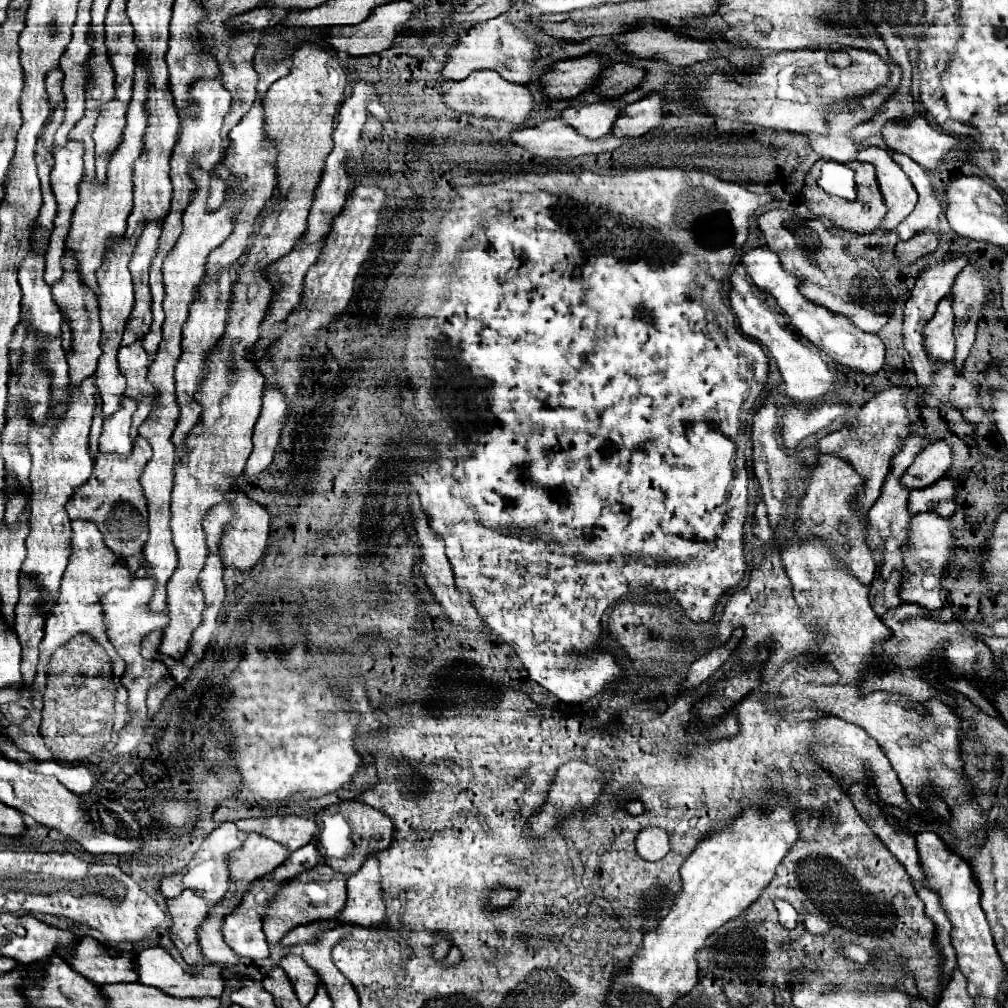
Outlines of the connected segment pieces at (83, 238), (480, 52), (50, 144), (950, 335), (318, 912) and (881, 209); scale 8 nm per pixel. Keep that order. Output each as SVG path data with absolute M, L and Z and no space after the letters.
M138 62L136 64L136 80L134 80L134 98L130 102L130 110L128 110L128 124L124 130L124 138L122 144L118 146L118 150L112 154L110 164L108 164L108 182L106 186L100 186L98 180L88 180L84 178L80 184L80 200L74 208L74 216L72 216L72 228L66 240L66 248L74 252L78 264L80 264L80 276L84 280L84 284L88 284L94 292L96 292L96 270L100 268L102 260L104 260L104 252L106 252L106 242L108 236L114 234L124 234L126 232L126 218L132 210L132 164L134 160L140 156L142 148L144 148L144 130L146 130L146 92L148 92L148 76L144 72L144 64Z
M502 14L498 18L474 24L472 30L466 36L462 36L456 42L456 46L448 50L448 62L442 68L442 76L450 80L460 80L468 76L468 72L486 68L486 70L496 70L504 80L512 84L526 84L538 54L540 54L538 46L526 40L526 36L514 24L510 24L508 16Z
M56 110L54 112L54 120L46 126L46 130L44 130L44 144L46 144L46 148L54 148L54 132L56 132L56 128L62 124L62 116L64 116L64 112L62 110Z
M948 298L940 300L934 318L924 326L924 350L934 362L954 358L954 314Z
M316 864L310 870L296 874L280 892L270 900L266 914L264 914L264 934L268 944L278 944L278 940L292 928L300 924L308 924L314 920L336 918L338 912L346 904L346 878L332 872L326 864Z
M866 164L856 166L856 176L858 176L858 198L854 202L838 200L836 196L828 196L816 184L804 186L804 198L806 198L808 210L816 216L826 216L834 228L840 228L846 232L874 232L880 226L882 218L886 216L886 204L878 190L876 174L874 174L874 170L870 170L870 166L866 166Z

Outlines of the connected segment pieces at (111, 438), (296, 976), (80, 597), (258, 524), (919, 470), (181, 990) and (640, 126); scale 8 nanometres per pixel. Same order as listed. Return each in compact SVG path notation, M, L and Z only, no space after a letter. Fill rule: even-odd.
M124 400L120 410L104 420L104 432L100 438L100 452L116 452L116 454L130 454L130 420L136 410L136 402Z
M290 954L290 956L282 958L280 966L288 974L288 978L292 980L292 986L294 986L294 992L296 992L298 1000L306 1006L314 998L318 986L322 984L320 974L314 968L310 968L302 960L300 954Z
M76 520L72 522L72 554L68 558L68 566L64 570L58 594L54 598L52 610L48 612L44 640L40 642L40 656L44 662L68 640L74 636L86 634L96 642L108 642L104 636L104 622L102 622L102 606L100 596L104 596L112 588L128 588L132 582L132 574L128 572L122 558L118 558L102 538L102 532L92 520Z
M238 492L238 496L230 504L234 510L234 520L228 524L228 528L224 530L224 536L220 540L220 556L222 556L224 566L232 566L238 570L250 570L258 562L258 558L264 554L264 548L268 542L270 516L258 502L250 500L242 492Z
M936 440L932 444L928 444L926 448L922 448L914 462L910 464L910 468L904 472L902 484L906 488L924 488L934 484L936 480L944 478L946 470L952 464L952 454L950 454L950 446L944 440Z
M160 946L142 950L138 954L138 966L136 966L138 982L154 986L154 988L160 988L162 992L172 994L172 996L222 996L222 992L224 992L222 970L224 970L222 964L206 964L196 974L184 972L182 966Z
M652 94L648 98L642 98L634 104L628 104L620 110L620 116L616 118L616 124L612 124L612 134L616 136L644 136L646 132L654 130L662 120L662 96ZM636 106L642 106L642 110L636 110Z

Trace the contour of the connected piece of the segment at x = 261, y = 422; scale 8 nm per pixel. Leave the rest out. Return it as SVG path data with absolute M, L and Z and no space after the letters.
M278 388L266 390L262 398L262 414L254 428L254 438L252 438L254 450L244 468L246 476L256 476L258 472L270 466L280 438L280 430L286 422L286 414L288 414L286 396Z

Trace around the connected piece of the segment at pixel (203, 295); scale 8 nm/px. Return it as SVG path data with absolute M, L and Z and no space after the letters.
M218 274L216 278L204 278L198 284L198 296L194 298L192 306L190 306L190 316L184 324L184 334L182 334L182 356L176 364L176 396L178 396L178 406L180 406L180 418L178 418L178 426L174 430L172 442L176 444L178 454L184 454L184 442L188 432L196 426L202 410L200 406L194 402L194 392L200 384L200 376L204 372L204 360L206 360L206 352L212 348L212 344L216 344L216 340L220 340L220 336L224 334L224 324L228 318L228 302L230 302L230 290L232 290L232 282L228 282L226 274Z

